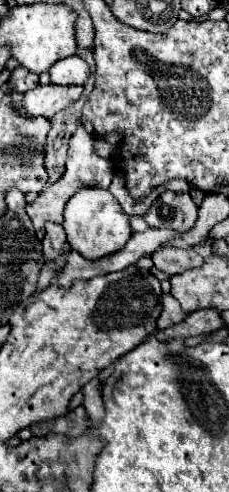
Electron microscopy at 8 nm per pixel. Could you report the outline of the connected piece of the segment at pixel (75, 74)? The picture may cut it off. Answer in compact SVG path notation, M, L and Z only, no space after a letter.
M70 56L70 58L58 60L50 68L52 84L62 84L62 86L84 84L88 80L88 74L90 74L90 68L80 56Z

